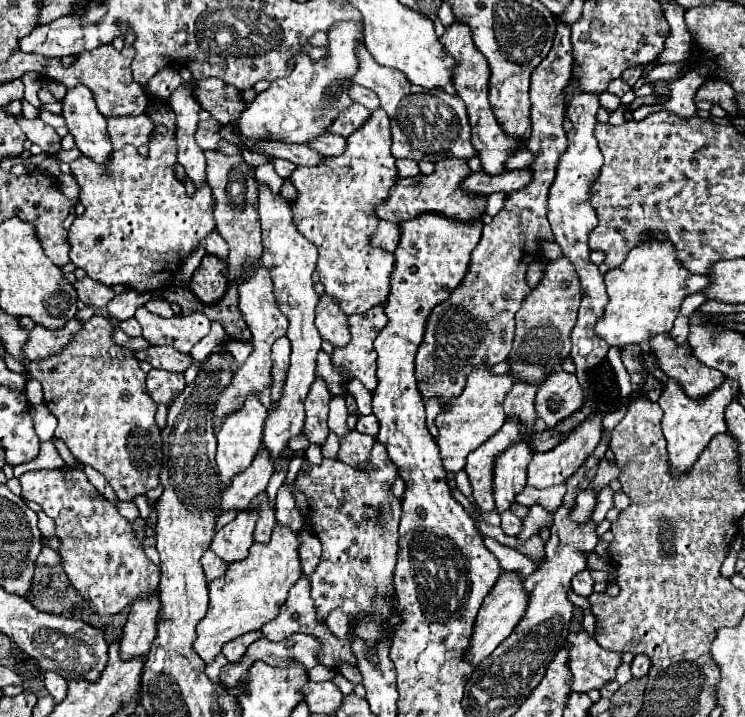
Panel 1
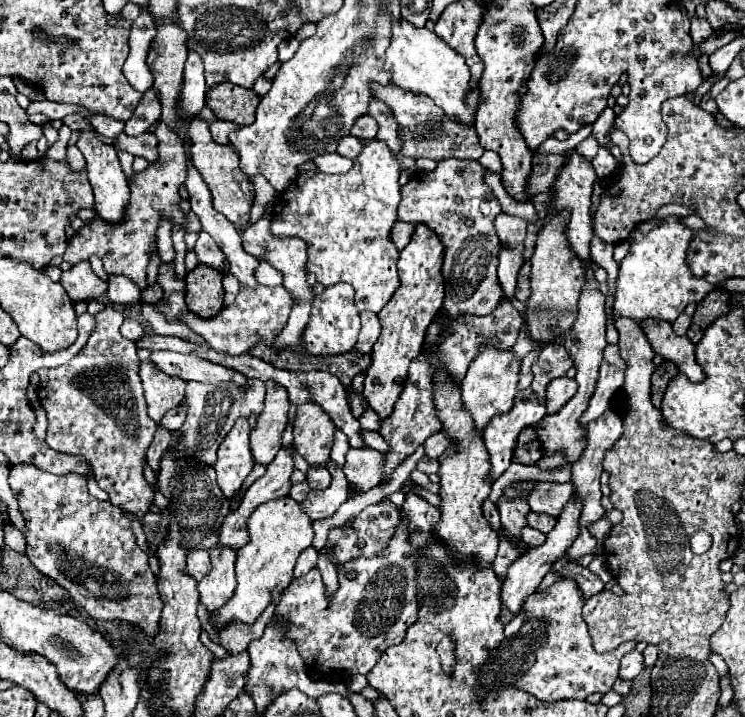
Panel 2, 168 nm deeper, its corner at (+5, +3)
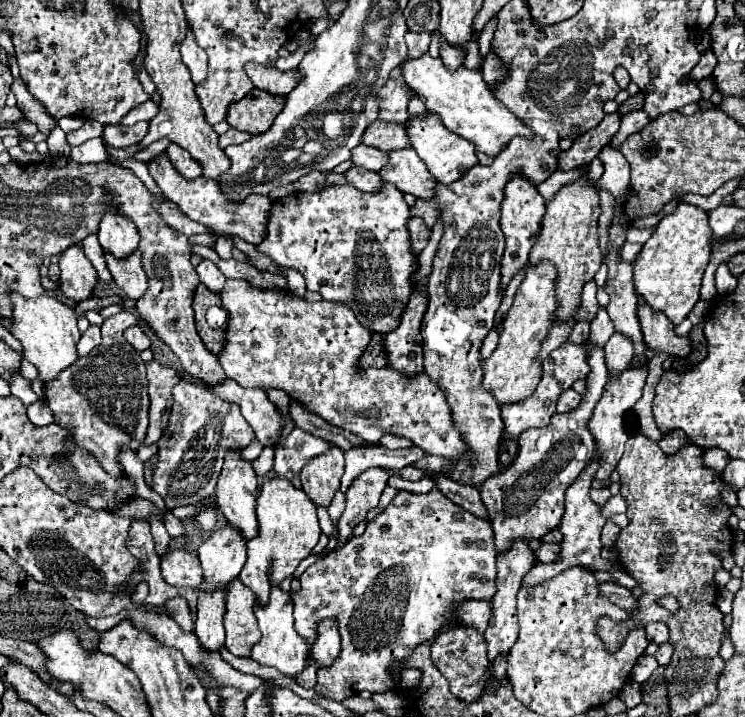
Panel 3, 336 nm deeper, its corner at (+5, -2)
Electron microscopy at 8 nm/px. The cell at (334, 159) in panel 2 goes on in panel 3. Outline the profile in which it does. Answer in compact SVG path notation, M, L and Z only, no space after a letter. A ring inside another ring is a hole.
M354 165L350 171L346 171L346 179L352 187L366 191L366 193L378 193L382 189L382 177L378 173L366 171L358 165Z

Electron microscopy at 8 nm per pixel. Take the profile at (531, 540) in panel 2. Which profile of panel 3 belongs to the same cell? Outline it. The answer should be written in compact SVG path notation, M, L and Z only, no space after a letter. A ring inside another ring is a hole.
M542 543L542 547L536 553L536 559L542 563L554 563L560 557L560 547L558 545L550 545L550 543Z

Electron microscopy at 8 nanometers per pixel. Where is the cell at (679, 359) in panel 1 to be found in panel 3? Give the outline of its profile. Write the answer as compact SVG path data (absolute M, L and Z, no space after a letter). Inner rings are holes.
M638 295L638 319L644 333L644 343L648 347L670 353L674 357L686 357L690 353L690 339L678 337L674 333L674 325L670 323L670 319L660 311L652 311L640 295Z

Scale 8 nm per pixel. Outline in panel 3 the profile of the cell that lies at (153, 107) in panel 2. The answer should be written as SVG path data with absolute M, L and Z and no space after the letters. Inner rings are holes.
M140 121L132 127L124 127L124 125L118 125L118 127L112 127L112 125L106 125L104 127L104 133L102 133L102 139L108 147L114 147L114 149L126 149L134 143L140 143L144 139L148 131L148 123L146 121Z

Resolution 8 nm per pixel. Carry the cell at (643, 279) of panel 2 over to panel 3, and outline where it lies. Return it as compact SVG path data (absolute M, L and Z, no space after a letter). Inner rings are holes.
M680 201L672 213L668 213L660 219L654 235L646 241L644 249L640 251L640 255L634 261L636 293L640 293L654 311L666 313L674 325L682 323L688 317L688 313L692 311L694 303L700 299L698 291L700 291L700 281L702 281L704 269L708 265L708 259L710 259L710 241L712 241L712 229L708 225L708 213L700 207L694 207L690 203Z

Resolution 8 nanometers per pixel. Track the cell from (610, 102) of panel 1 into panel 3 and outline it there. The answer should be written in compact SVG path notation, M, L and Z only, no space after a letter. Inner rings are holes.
M610 145L598 157L604 161L604 175L596 181L596 187L608 189L616 199L626 199L630 195L630 167L626 157Z

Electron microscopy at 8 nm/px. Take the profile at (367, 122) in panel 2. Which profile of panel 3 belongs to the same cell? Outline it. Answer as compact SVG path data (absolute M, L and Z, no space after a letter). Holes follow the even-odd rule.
M376 119L364 133L362 137L364 145L376 147L380 151L396 151L396 149L404 149L410 147L410 139L406 133L406 125L404 123L386 123Z

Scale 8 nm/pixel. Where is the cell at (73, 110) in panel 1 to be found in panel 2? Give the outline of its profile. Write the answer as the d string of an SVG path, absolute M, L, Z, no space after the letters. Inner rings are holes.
M82 128L78 130L80 132L80 138L76 142L76 146L80 148L80 152L84 154L86 158L86 170L88 170L88 180L94 188L94 198L96 198L96 214L100 218L104 218L106 222L112 222L116 224L122 214L124 214L124 208L126 208L126 202L130 200L130 190L128 190L128 182L126 182L126 176L122 172L122 166L120 166L120 160L118 160L118 154L116 154L116 148L112 144L104 144L98 140L98 134L94 128Z

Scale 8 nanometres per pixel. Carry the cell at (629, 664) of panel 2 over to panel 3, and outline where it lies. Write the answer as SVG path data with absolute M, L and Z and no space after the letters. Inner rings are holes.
M642 655L632 669L632 681L644 683L654 673L656 667L658 667L658 661L652 655Z

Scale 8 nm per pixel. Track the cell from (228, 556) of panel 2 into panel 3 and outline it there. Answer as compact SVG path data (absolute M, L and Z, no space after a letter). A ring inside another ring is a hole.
M216 589L214 593L198 593L198 611L196 611L196 629L194 635L198 637L202 649L216 653L224 645L224 599L222 589Z

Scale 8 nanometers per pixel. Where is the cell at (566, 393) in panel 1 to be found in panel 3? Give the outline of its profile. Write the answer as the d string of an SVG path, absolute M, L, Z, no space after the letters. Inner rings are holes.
M568 389L568 391L564 391L564 393L560 395L556 411L558 411L558 413L568 413L568 411L574 411L574 409L580 405L580 401L582 401L582 397L580 397L574 389Z

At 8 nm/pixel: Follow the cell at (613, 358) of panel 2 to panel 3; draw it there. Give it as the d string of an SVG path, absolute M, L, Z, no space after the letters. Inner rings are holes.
M614 333L612 339L604 347L604 353L606 353L606 365L608 365L610 375L618 375L632 361L632 357L634 357L634 343L626 335Z

